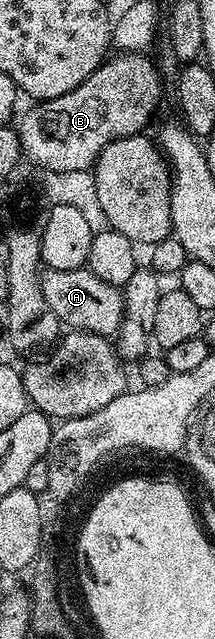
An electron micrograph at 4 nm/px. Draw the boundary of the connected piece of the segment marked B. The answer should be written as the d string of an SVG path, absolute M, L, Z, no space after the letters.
M140 52L113 55L101 63L82 84L75 86L75 90L54 100L43 100L32 105L34 108L22 118L21 124L16 125L17 142L26 161L38 164L46 173L92 169L97 163L97 156L111 141L146 131L149 119L157 110L157 103L161 104L163 100L162 80L157 66L148 55Z

